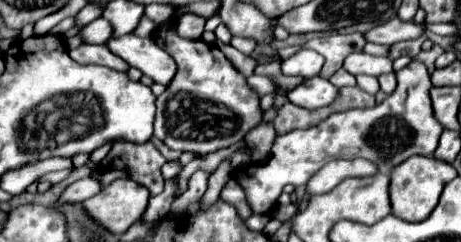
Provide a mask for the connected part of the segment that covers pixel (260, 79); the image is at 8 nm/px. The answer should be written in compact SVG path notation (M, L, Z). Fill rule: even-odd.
M254 74L254 76L248 78L248 84L250 84L260 96L264 96L264 94L275 90L274 82L272 82L268 76L258 76L258 74Z

